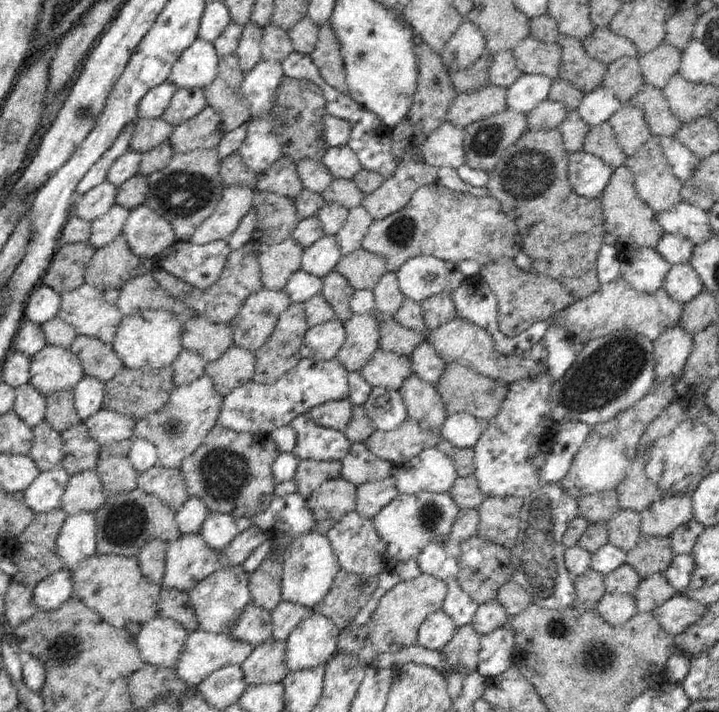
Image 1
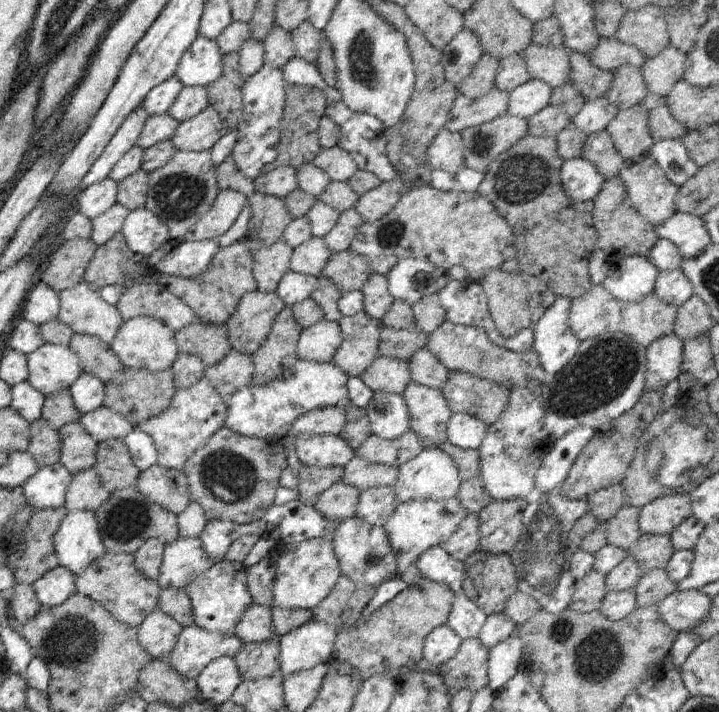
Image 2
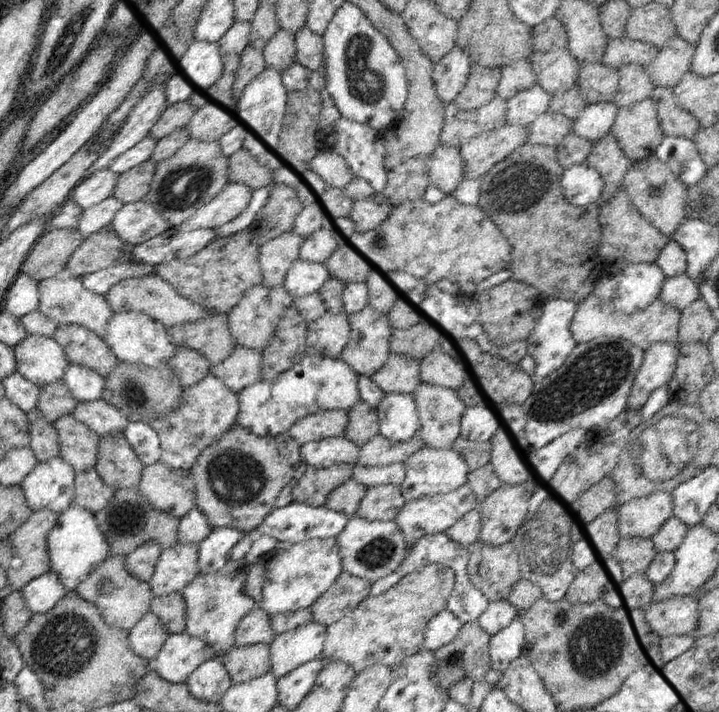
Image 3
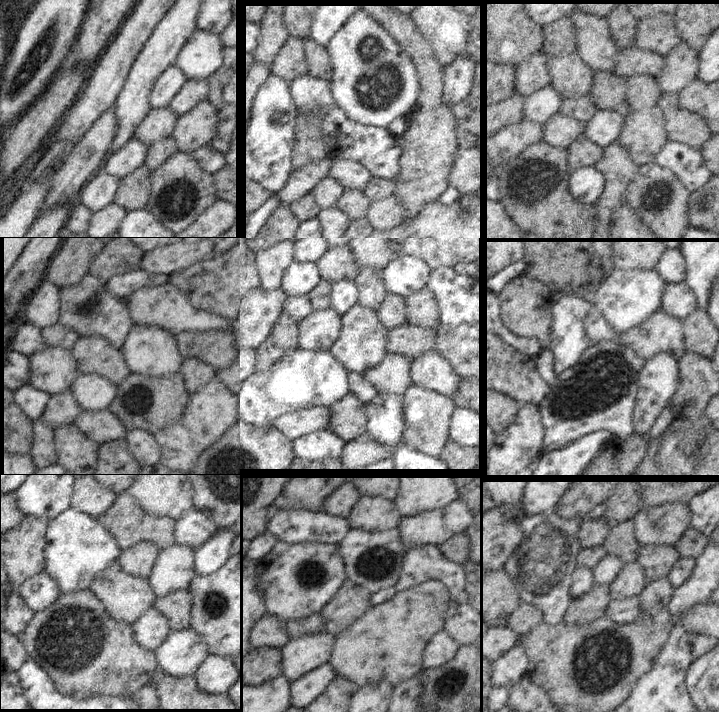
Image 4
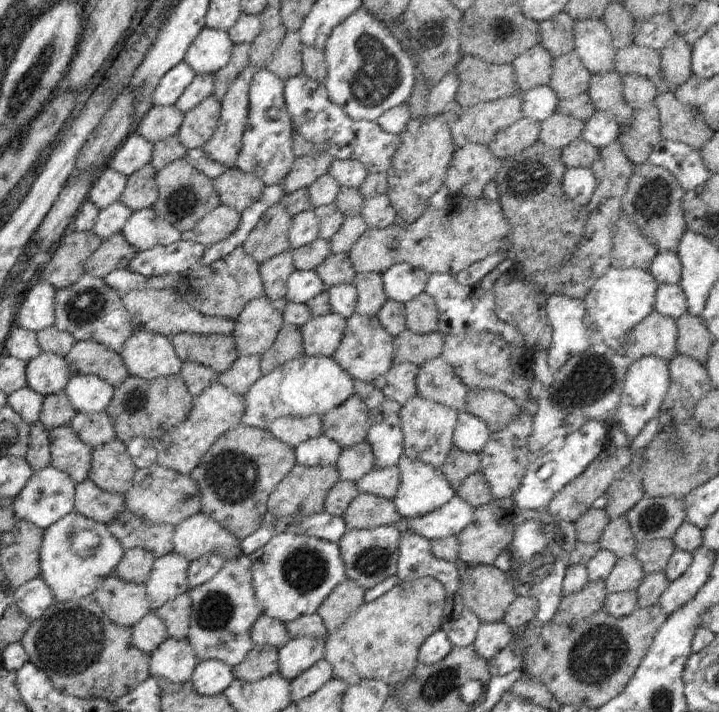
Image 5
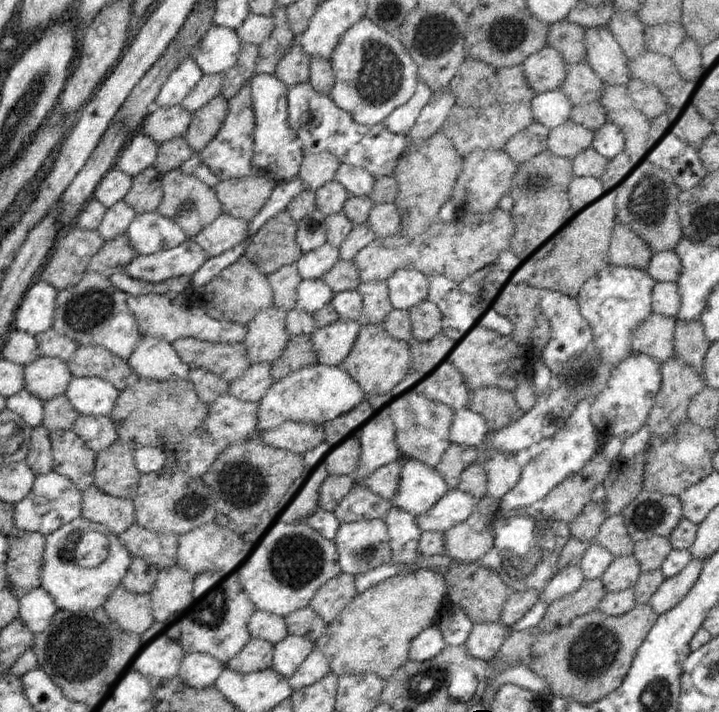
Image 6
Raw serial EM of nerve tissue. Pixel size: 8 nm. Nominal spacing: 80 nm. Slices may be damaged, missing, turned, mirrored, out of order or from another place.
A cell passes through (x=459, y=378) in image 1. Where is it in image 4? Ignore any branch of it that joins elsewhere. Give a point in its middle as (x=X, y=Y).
(x=492, y=408)

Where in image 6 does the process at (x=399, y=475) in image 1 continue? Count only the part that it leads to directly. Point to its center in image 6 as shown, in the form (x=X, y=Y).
(x=420, y=488)

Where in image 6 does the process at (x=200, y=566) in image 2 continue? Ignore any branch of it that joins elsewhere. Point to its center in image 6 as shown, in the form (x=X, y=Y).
(x=174, y=589)

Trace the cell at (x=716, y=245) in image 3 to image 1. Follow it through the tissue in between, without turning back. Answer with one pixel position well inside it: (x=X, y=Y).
(x=687, y=220)

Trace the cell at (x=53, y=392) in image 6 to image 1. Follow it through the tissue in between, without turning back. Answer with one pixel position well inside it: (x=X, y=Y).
(x=53, y=370)

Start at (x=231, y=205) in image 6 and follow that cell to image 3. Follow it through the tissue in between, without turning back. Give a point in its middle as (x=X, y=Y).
(x=244, y=169)

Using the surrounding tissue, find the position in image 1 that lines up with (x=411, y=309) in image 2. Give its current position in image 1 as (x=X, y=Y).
(x=418, y=307)

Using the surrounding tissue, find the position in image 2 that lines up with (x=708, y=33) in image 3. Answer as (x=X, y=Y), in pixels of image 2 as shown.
(x=704, y=39)

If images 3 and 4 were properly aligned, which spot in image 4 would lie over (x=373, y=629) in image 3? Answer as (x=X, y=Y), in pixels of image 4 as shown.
(x=377, y=643)

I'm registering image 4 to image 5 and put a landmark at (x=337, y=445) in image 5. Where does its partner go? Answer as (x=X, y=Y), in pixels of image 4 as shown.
(x=336, y=439)

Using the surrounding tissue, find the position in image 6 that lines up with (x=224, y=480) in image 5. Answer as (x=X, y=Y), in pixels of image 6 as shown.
(x=231, y=486)

